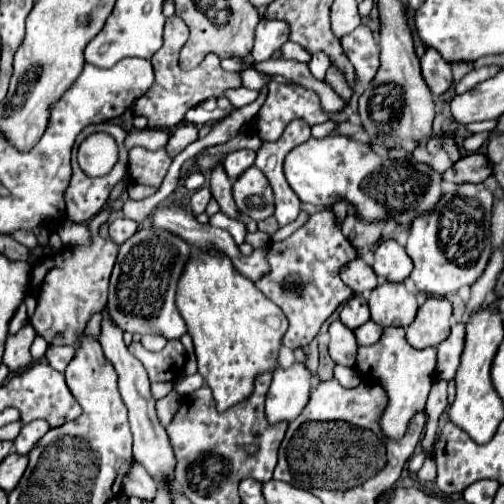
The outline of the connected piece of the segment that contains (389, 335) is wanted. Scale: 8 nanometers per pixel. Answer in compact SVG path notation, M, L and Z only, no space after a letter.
M389 326L384 328L382 338L372 346L360 346L356 356L356 370L362 378L378 382L388 392L388 408L382 414L380 426L388 438L400 440L406 432L408 420L424 410L430 386L436 380L436 350L416 350L406 342L405 330L402 327Z

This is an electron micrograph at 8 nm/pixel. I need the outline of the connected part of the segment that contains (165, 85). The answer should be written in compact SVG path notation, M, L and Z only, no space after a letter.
M170 16L166 18L166 26L164 26L164 46L152 56L152 66L154 66L154 84L150 86L150 90L146 94L142 94L136 102L136 108L134 108L134 114L136 116L146 116L148 118L148 126L150 128L168 128L168 130L174 130L182 120L184 120L184 114L202 104L206 98L214 96L214 98L220 98L226 90L230 88L240 88L242 82L240 82L240 74L236 72L226 72L222 70L220 66L220 60L214 58L214 54L206 56L204 62L194 68L194 70L182 70L178 66L178 56L180 56L180 50L182 50L182 44L186 44L188 40L188 28L184 24L184 20L180 16Z

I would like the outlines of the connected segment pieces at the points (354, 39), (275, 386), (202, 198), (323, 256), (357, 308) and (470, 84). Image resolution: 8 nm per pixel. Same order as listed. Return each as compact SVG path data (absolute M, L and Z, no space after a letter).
M358 26L354 32L342 36L340 44L356 70L356 78L360 82L374 80L380 62L378 62L378 44L370 28Z
M294 362L288 368L274 368L272 384L266 394L268 422L292 422L304 410L310 398L310 378L312 374L302 362Z
M200 188L200 190L196 190L194 196L192 196L192 200L190 200L190 210L192 210L194 214L202 214L202 212L206 210L206 204L210 202L210 198L212 198L210 188Z
M320 210L312 214L308 222L300 226L290 238L274 244L270 242L268 246L268 262L272 272L258 280L256 286L288 318L290 326L282 338L282 344L288 348L306 346L316 338L326 318L352 296L352 290L340 280L338 272L342 264L358 258L358 254L344 238L332 210Z
M354 296L350 298L342 312L340 312L340 320L344 326L348 326L350 330L356 330L358 326L366 324L366 320L370 320L370 310L368 310L368 304L362 296Z
M486 66L486 68L478 68L478 70L470 70L454 88L456 88L456 92L458 94L464 94L464 92L468 92L468 90L472 90L476 84L480 84L480 82L484 82L486 78L490 78L490 76L494 76L496 72L498 72L500 68L498 66Z

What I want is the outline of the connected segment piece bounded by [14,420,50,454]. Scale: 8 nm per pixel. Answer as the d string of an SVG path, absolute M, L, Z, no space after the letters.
M34 420L22 426L22 432L18 434L18 438L14 440L14 448L18 454L28 454L36 442L50 430L50 426L46 424L46 420Z

